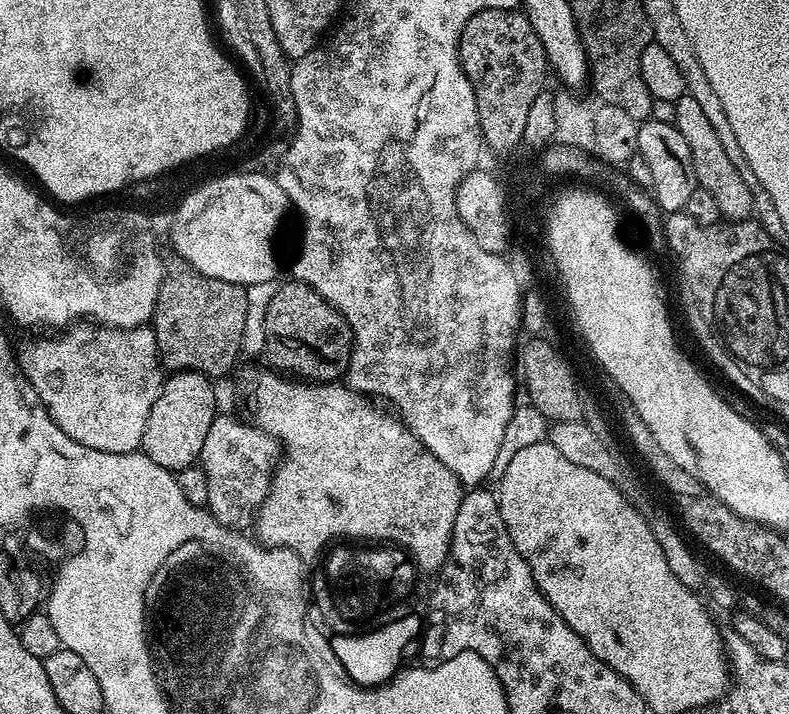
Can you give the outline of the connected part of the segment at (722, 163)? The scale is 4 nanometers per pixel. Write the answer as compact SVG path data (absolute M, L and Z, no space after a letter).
M687 94L675 101L674 124L678 134L686 138L686 146L690 146L690 158L694 161L697 185L714 194L714 202L718 202L718 210L725 221L749 219L753 215L750 190L746 190L746 182L742 182L738 170L731 164L726 149L722 147L718 133L714 131L714 125L707 120L701 104Z

